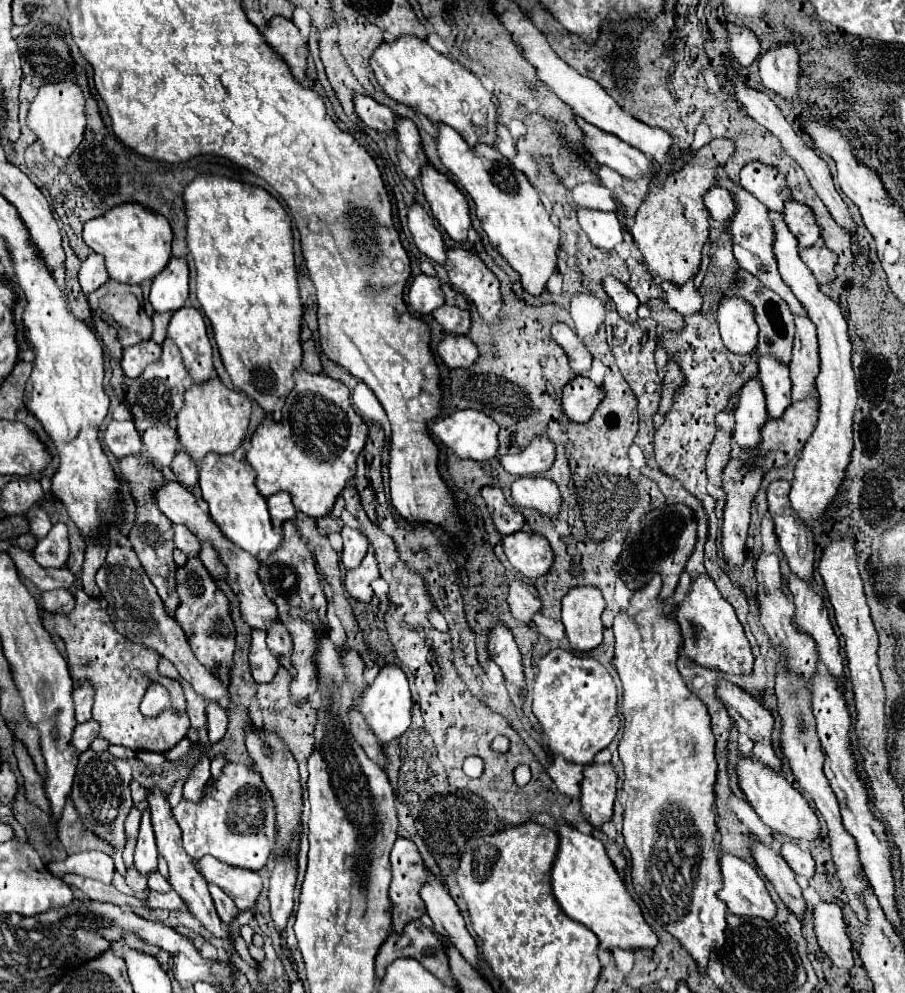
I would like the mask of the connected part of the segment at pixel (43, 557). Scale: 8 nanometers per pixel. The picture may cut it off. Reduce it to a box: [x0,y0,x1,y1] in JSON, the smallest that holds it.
[33,523,69,567]

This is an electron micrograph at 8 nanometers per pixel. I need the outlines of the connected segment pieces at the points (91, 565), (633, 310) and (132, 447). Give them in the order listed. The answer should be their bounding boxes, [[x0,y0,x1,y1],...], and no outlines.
[[81,543,107,597],[603,277,639,321],[105,421,143,457]]

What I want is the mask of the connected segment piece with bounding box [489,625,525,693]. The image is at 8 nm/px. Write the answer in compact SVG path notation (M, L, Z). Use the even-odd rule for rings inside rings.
M497 625L489 635L489 657L499 665L503 677L511 681L521 693L525 691L525 675L521 665L521 653L511 631L503 625Z

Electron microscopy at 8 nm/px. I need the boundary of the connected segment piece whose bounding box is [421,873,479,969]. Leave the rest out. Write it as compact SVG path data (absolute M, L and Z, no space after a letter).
M431 873L427 885L421 889L421 899L427 905L427 913L433 919L433 929L455 947L471 967L479 969L479 951L475 939L469 935L465 921L459 913L459 907L451 899L449 891L441 885L441 881Z

